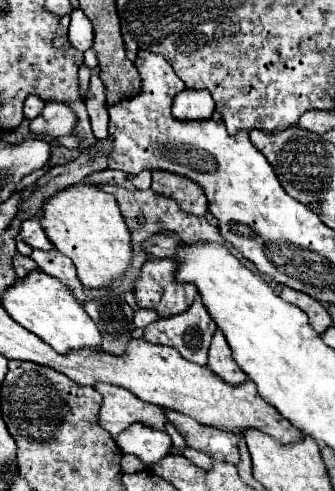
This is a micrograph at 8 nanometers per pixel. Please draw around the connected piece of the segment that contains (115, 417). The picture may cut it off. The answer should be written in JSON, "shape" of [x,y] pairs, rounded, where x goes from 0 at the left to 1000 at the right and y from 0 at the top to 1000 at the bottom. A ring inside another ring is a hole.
{"shape":[[[296,778],[284,786],[284,794],[301,798],[301,807],[307,807],[296,864],[301,864],[301,872],[313,872],[331,884],[337,896],[349,896],[349,888],[403,859],[415,859],[439,872],[493,880],[487,835],[475,827],[427,819],[403,802],[391,802],[373,790],[355,790],[355,786]]]}

